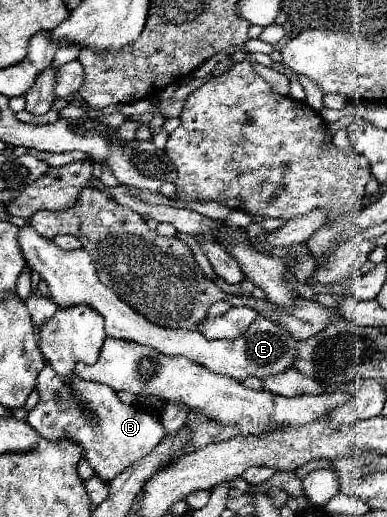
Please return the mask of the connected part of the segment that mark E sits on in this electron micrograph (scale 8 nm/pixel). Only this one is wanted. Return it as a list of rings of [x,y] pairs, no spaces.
[[[25,225],[19,229],[19,245],[23,251],[25,261],[29,263],[31,271],[39,273],[39,277],[47,283],[51,297],[59,307],[71,307],[71,305],[91,305],[95,311],[99,311],[105,319],[107,335],[119,337],[127,341],[135,341],[147,347],[157,349],[163,355],[183,355],[213,373],[229,375],[237,381],[243,381],[247,377],[267,377],[281,371],[287,371],[293,367],[295,361],[295,349],[299,339],[295,339],[285,327],[271,321],[269,317],[257,315],[257,319],[249,325],[245,335],[237,339],[217,339],[209,341],[199,331],[187,331],[187,329],[165,329],[161,325],[149,323],[141,313],[135,313],[131,307],[121,301],[113,289],[103,285],[97,277],[97,271],[91,263],[91,257],[85,249],[77,251],[65,251],[59,249],[51,239],[45,239],[35,233],[31,225]]]

